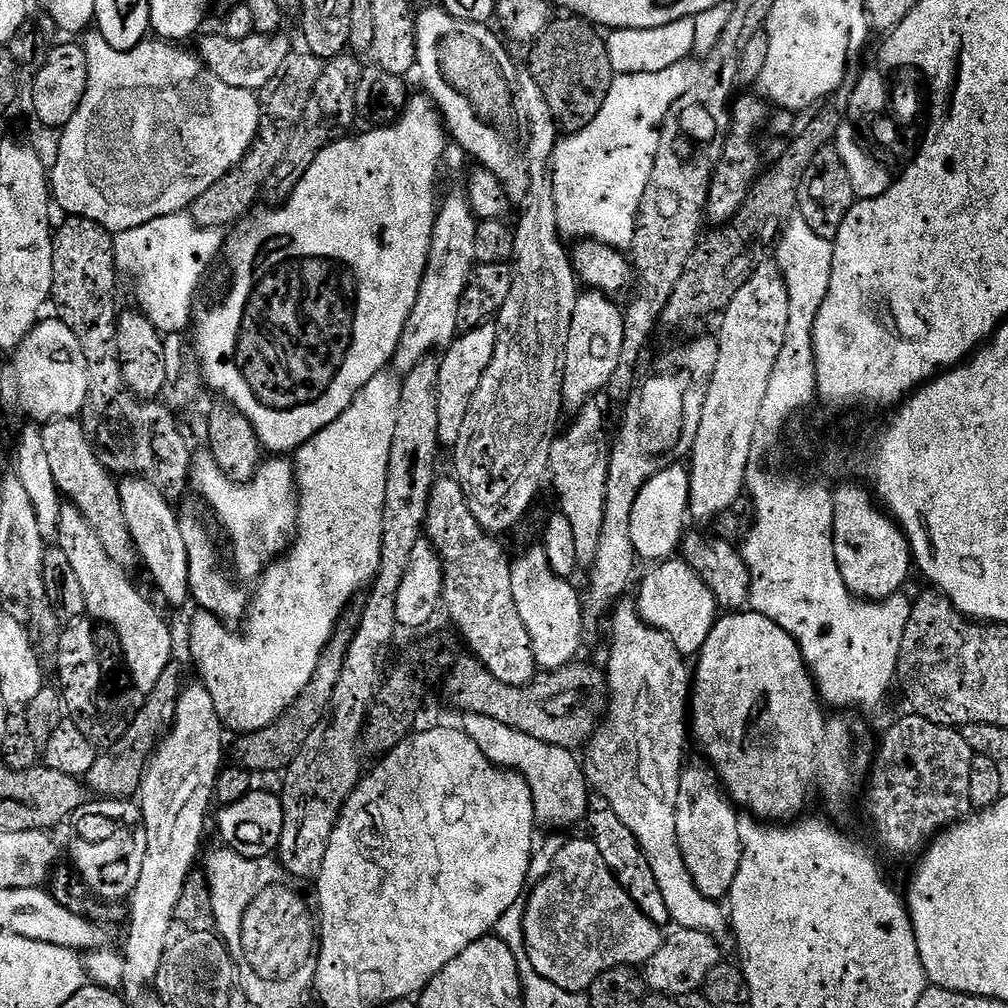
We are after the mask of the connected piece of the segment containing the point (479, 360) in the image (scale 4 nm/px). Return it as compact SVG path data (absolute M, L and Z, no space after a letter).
M489 322L457 335L452 347L443 353L438 386L438 438L445 449L455 449L458 438L462 438L462 426L466 426L472 399L482 386L482 378L494 358L497 337L497 325Z

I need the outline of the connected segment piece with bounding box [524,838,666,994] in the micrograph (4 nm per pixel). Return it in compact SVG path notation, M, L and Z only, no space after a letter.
M591 838L584 840L569 839L554 858L554 866L550 866L548 880L548 904L534 904L534 900L526 900L524 905L524 937L526 938L526 954L530 954L530 966L546 978L546 982L554 982L567 992L587 993L592 983L606 970L611 968L627 968L629 966L643 966L664 944L666 939L661 925L650 922L638 906L622 890L618 878L606 866L606 858L602 858L602 850Z

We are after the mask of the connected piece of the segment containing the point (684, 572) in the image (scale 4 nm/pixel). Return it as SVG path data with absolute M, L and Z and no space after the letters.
M669 558L657 563L644 580L644 593L640 596L640 612L644 623L664 632L675 642L680 655L695 657L712 633L718 619L716 595L698 572L683 558Z

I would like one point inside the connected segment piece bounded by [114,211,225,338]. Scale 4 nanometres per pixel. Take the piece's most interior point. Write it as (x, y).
(167, 256)

